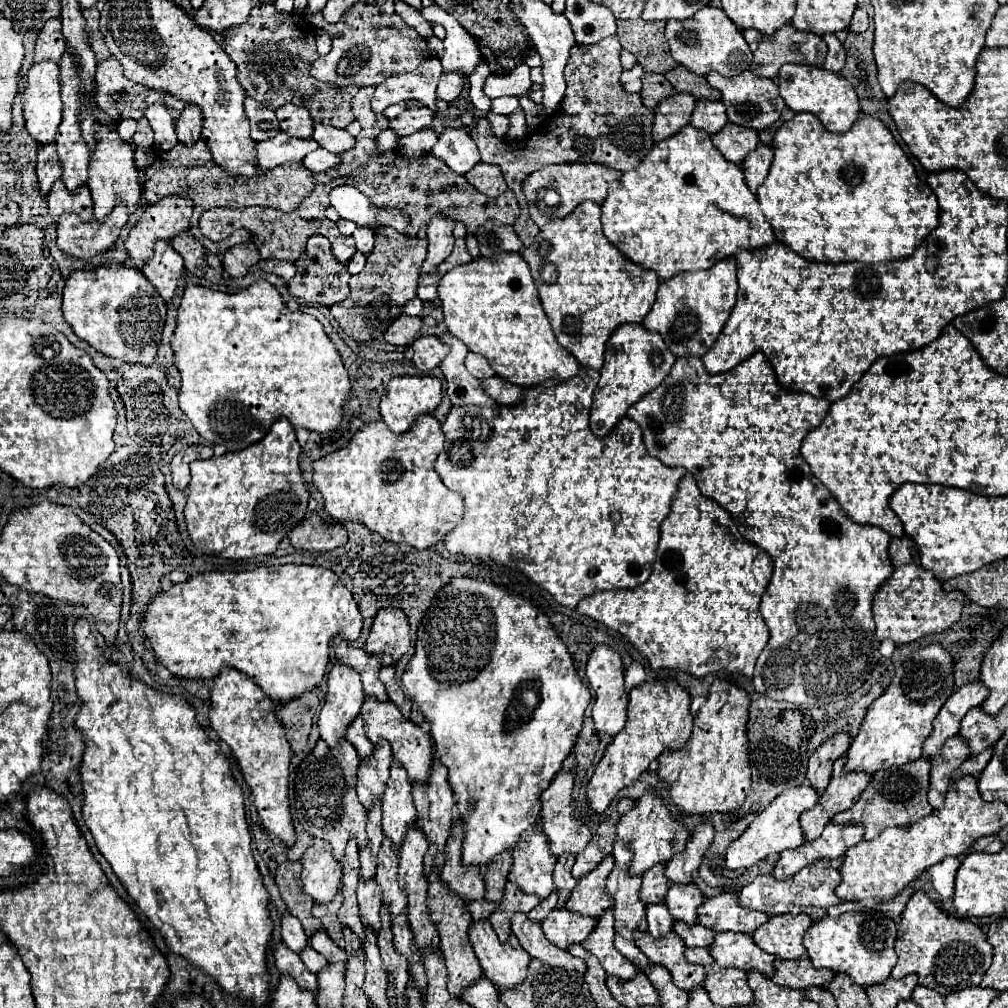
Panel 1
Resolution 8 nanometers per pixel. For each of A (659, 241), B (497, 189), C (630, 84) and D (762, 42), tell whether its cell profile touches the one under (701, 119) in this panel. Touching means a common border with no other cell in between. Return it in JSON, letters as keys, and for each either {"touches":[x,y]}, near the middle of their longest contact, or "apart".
{"A":{"touches":[700,128]},"B":"apart","C":"apart","D":"apart"}

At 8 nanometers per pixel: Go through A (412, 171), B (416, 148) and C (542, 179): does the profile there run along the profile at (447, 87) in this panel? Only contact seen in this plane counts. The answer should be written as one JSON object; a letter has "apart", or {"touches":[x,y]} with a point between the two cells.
{"A":"apart","B":"apart","C":"apart"}

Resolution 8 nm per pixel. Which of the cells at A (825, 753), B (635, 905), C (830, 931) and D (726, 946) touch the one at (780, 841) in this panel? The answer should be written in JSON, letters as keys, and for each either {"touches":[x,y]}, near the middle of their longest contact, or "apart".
{"A":{"touches":[813,787]},"B":"apart","C":"apart","D":"apart"}

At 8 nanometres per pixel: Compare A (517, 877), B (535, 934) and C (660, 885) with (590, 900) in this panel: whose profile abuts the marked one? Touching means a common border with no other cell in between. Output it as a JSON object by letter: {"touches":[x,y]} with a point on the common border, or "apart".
{"A":"apart","B":"apart","C":"apart"}

